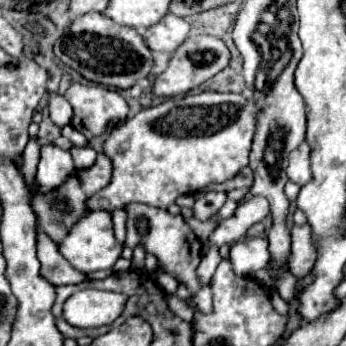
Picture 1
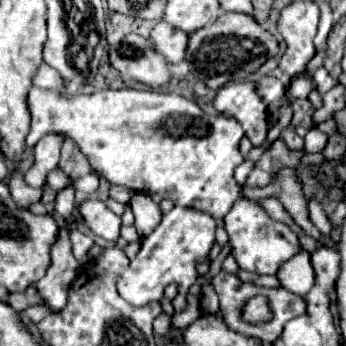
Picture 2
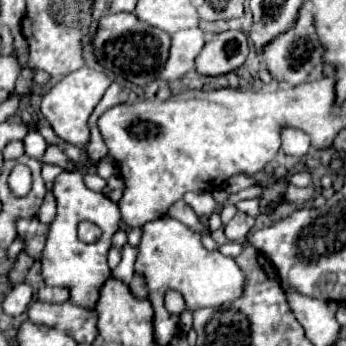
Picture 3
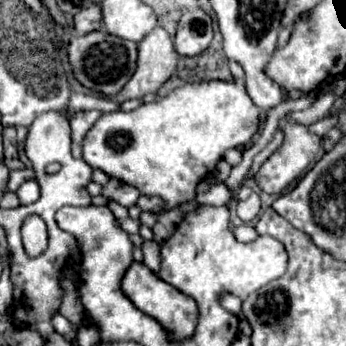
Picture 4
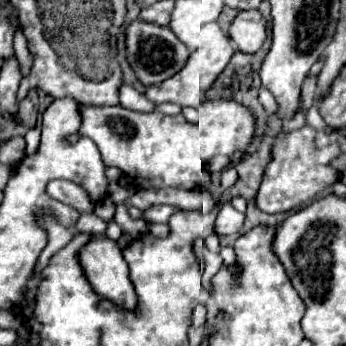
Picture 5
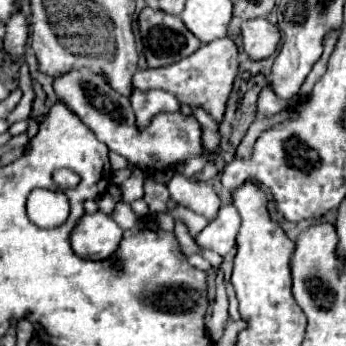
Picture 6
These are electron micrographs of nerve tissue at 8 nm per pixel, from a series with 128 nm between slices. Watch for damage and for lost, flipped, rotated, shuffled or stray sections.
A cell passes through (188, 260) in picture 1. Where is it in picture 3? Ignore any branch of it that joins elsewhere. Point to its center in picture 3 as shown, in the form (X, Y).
(211, 279)

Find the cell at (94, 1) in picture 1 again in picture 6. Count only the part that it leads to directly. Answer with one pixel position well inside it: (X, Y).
(173, 3)

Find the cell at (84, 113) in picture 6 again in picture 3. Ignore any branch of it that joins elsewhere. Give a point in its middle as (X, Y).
(163, 149)

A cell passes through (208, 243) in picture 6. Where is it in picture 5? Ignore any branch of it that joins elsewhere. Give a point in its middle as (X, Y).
(229, 222)

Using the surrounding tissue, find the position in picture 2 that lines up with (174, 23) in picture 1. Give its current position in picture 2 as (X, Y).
(171, 23)

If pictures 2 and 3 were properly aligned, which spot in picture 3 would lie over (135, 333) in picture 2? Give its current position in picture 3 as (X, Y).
(210, 333)

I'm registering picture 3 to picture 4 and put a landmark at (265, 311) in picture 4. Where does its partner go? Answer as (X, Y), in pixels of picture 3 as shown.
(216, 333)

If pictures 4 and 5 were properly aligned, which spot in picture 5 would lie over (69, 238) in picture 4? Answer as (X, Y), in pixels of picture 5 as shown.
(54, 212)

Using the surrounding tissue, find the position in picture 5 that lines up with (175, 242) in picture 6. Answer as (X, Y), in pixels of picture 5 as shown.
(175, 253)

